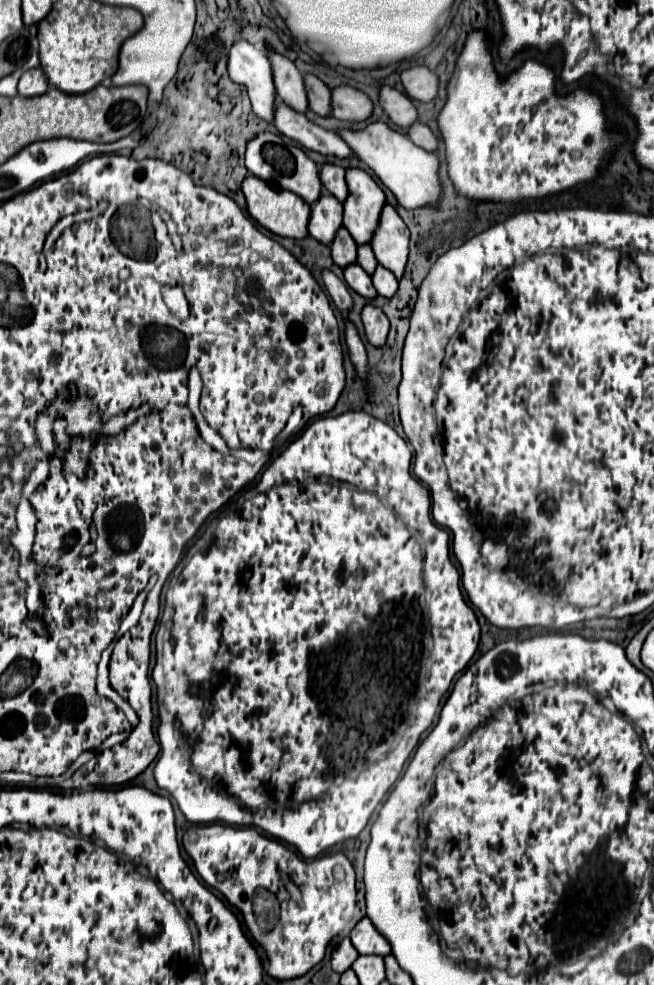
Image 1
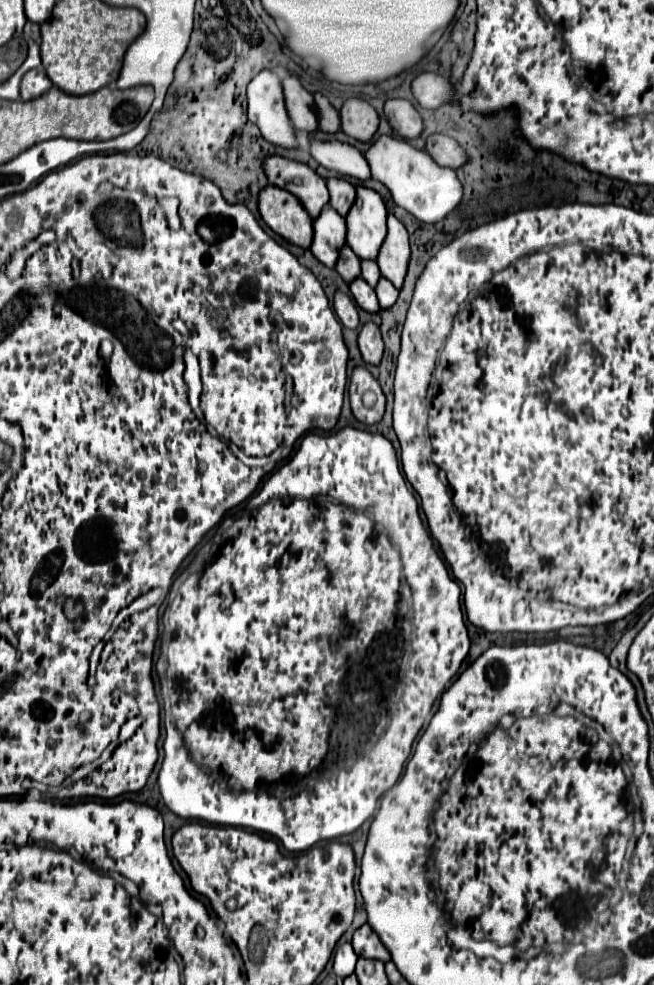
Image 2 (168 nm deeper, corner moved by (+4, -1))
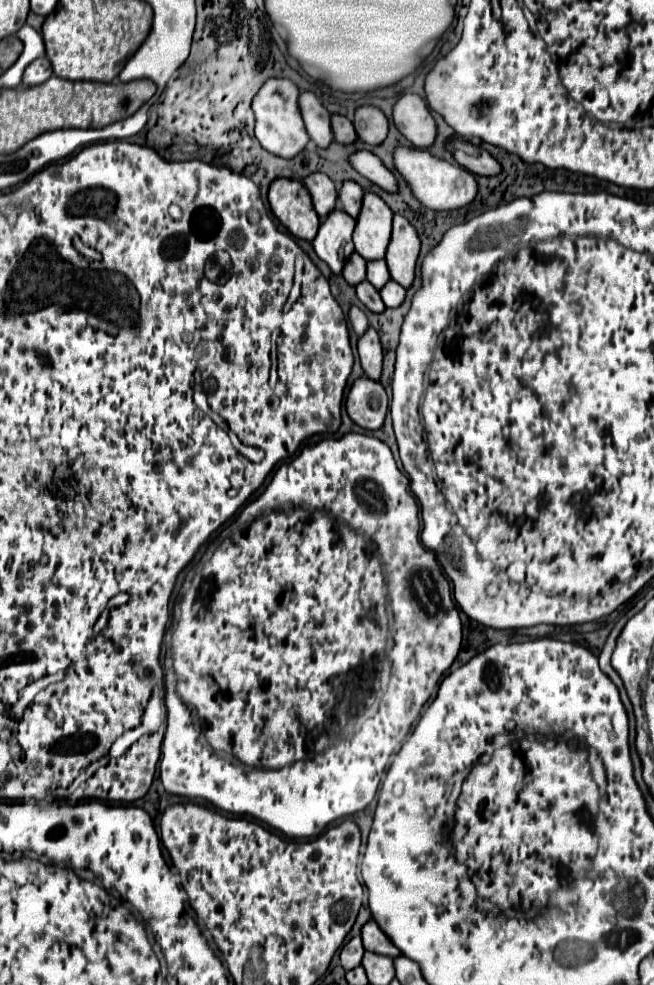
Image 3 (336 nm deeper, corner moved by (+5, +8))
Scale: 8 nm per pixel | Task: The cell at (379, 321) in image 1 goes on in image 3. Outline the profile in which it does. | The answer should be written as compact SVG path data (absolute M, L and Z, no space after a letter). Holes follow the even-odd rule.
M369 326L363 336L359 336L357 352L359 352L361 366L363 366L365 374L369 378L379 380L379 376L381 376L381 364L383 364L383 350L381 350L379 334L377 334L377 330L373 326Z

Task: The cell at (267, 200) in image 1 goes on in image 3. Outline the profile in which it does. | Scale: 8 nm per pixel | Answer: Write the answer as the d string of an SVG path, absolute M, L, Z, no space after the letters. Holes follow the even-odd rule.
M277 178L269 186L269 206L277 220L297 238L313 240L319 228L319 216L313 210L311 196L301 182Z

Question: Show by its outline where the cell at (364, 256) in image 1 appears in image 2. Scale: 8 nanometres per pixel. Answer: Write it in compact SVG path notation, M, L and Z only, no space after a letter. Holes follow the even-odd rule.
M362 261L362 279L370 285L376 287L378 279L380 279L380 269L376 265L376 261Z

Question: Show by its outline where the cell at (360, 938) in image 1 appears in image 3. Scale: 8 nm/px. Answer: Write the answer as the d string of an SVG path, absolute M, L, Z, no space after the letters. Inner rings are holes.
M369 920L369 922L361 928L361 938L363 938L363 946L365 946L369 952L383 954L383 956L389 956L389 958L395 958L395 956L401 954L401 952L393 946L393 942L381 932L381 928L377 926L375 920Z

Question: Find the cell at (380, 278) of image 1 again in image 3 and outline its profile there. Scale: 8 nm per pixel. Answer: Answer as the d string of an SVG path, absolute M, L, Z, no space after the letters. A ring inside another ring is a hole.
M389 280L389 282L379 290L379 294L381 294L381 298L383 298L383 302L385 302L387 308L395 308L395 306L399 306L399 304L403 302L403 298L405 298L405 288L399 286L395 280Z

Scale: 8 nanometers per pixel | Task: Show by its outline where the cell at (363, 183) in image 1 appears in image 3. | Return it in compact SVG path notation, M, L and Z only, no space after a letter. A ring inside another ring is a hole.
M363 192L363 206L353 232L355 250L365 260L379 260L391 238L391 208L373 192Z

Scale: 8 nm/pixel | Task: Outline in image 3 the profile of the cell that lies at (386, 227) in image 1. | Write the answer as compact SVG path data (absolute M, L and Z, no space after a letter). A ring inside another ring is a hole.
M393 216L393 234L387 246L385 262L389 274L403 288L409 288L415 276L415 262L419 256L419 236L415 228L401 216Z

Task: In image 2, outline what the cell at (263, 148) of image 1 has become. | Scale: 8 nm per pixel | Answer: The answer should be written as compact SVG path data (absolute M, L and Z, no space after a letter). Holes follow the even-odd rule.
M274 155L264 161L264 169L268 181L280 189L294 193L302 201L310 217L316 219L318 213L328 205L330 195L326 189L326 181L318 177L308 165Z

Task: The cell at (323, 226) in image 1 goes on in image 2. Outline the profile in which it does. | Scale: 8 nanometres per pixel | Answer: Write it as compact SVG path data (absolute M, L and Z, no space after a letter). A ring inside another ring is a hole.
M326 207L320 217L314 219L314 241L310 251L320 263L334 269L342 245L346 245L346 221L332 207Z

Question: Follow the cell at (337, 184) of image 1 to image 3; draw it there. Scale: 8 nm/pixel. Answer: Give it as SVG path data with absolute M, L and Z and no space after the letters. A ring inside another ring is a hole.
M347 180L347 182L343 182L343 186L339 188L339 204L343 206L343 210L349 214L349 216L353 216L353 218L357 218L359 216L359 208L361 208L361 196L363 196L363 188L357 184L357 182L353 182L353 180Z

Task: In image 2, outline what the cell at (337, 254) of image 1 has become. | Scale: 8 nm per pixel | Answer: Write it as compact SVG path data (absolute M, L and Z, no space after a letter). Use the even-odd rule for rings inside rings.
M348 245L342 249L342 255L340 255L338 263L336 263L336 271L340 273L340 277L346 283L350 283L350 281L360 277L360 259L354 257L354 251Z

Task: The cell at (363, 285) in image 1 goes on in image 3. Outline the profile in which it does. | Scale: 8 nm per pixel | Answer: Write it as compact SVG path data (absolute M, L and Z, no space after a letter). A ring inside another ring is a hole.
M363 280L361 284L355 286L357 288L357 298L371 310L371 312L383 312L385 304L377 292L377 288L373 288L367 280Z

